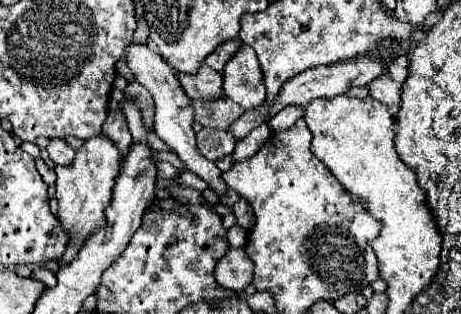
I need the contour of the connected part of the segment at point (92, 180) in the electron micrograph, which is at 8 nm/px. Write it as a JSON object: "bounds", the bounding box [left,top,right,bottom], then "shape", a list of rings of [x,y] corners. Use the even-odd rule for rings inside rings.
{"bounds":[56,137,120,267],"shape":[[[92,137],[88,139],[78,151],[74,161],[68,167],[56,167],[56,199],[58,199],[58,221],[68,233],[68,247],[66,253],[58,259],[58,265],[64,267],[84,247],[86,239],[106,227],[104,209],[112,203],[112,189],[116,185],[116,177],[120,175],[120,151],[108,137]]]}

